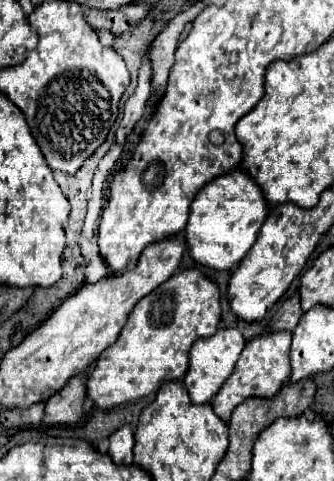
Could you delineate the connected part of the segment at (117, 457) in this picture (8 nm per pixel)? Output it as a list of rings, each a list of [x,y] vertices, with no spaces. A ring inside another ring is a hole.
[[[125,424],[117,432],[109,436],[109,456],[115,464],[131,464],[133,462],[133,426]]]

